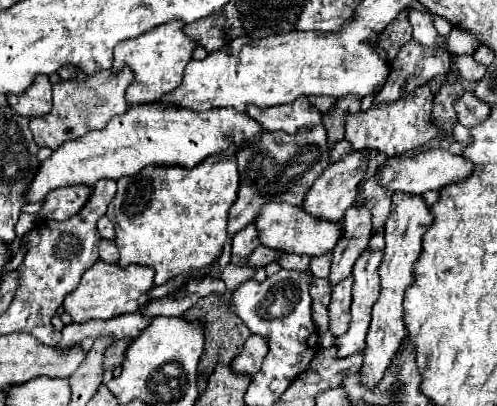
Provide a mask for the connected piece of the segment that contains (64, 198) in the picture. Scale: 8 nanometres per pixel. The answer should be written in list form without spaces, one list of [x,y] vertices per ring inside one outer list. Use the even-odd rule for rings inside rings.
[[[64,186],[46,194],[44,212],[46,220],[66,220],[74,216],[88,200],[90,186]]]

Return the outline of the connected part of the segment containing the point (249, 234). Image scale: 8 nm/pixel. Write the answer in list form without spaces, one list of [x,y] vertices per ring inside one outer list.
[[[250,222],[244,230],[240,230],[234,238],[232,238],[232,258],[230,264],[246,268],[250,254],[254,252],[254,248],[258,246],[258,232],[254,232],[254,222]]]

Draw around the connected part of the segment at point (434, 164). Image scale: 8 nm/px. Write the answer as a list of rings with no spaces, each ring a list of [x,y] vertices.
[[[426,150],[412,158],[386,158],[386,162],[378,168],[378,184],[390,192],[406,192],[406,194],[424,194],[426,190],[440,190],[444,184],[452,184],[464,180],[472,172],[472,164],[462,156],[450,154],[448,150]]]

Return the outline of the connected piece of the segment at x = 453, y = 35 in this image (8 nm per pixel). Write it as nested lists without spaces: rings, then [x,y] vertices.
[[[452,28],[448,42],[450,42],[450,48],[448,48],[450,54],[474,54],[474,50],[480,46],[480,40],[476,36],[460,28]]]

